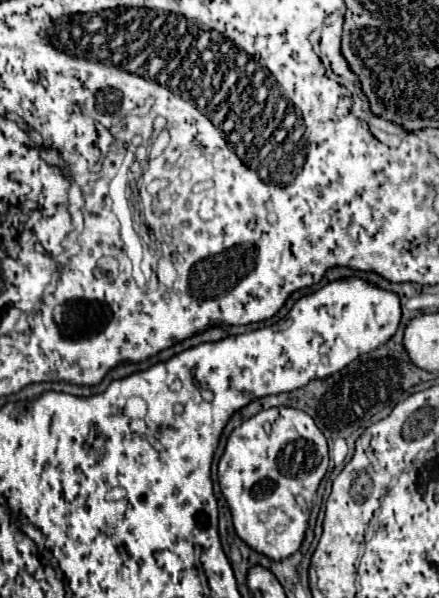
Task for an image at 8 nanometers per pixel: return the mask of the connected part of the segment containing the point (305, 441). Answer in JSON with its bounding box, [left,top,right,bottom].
[218,408,328,560]

